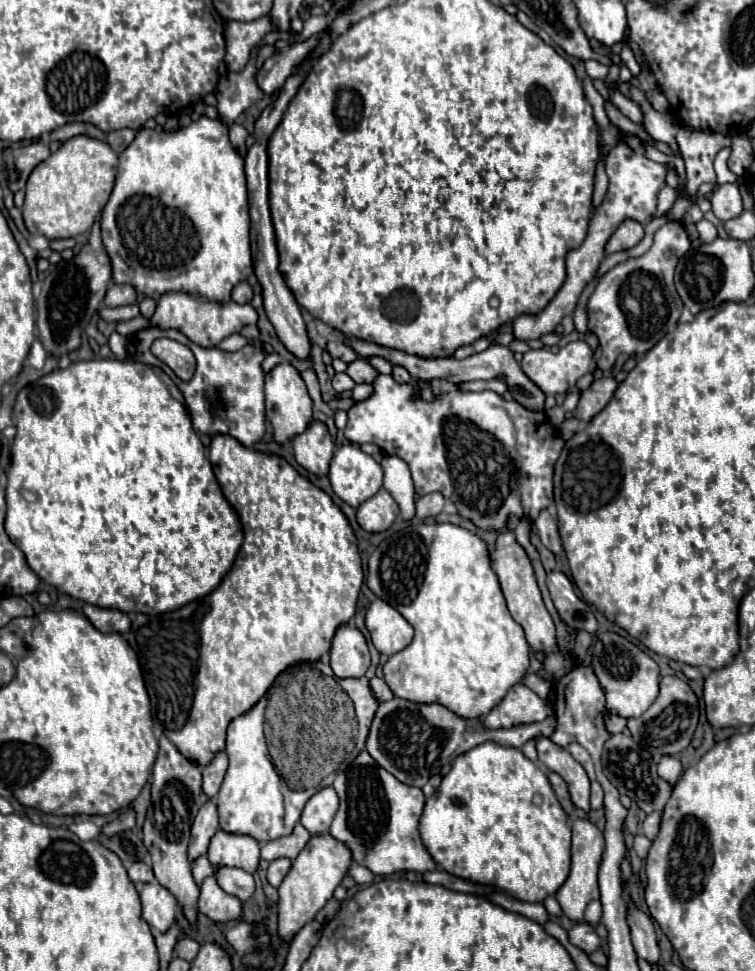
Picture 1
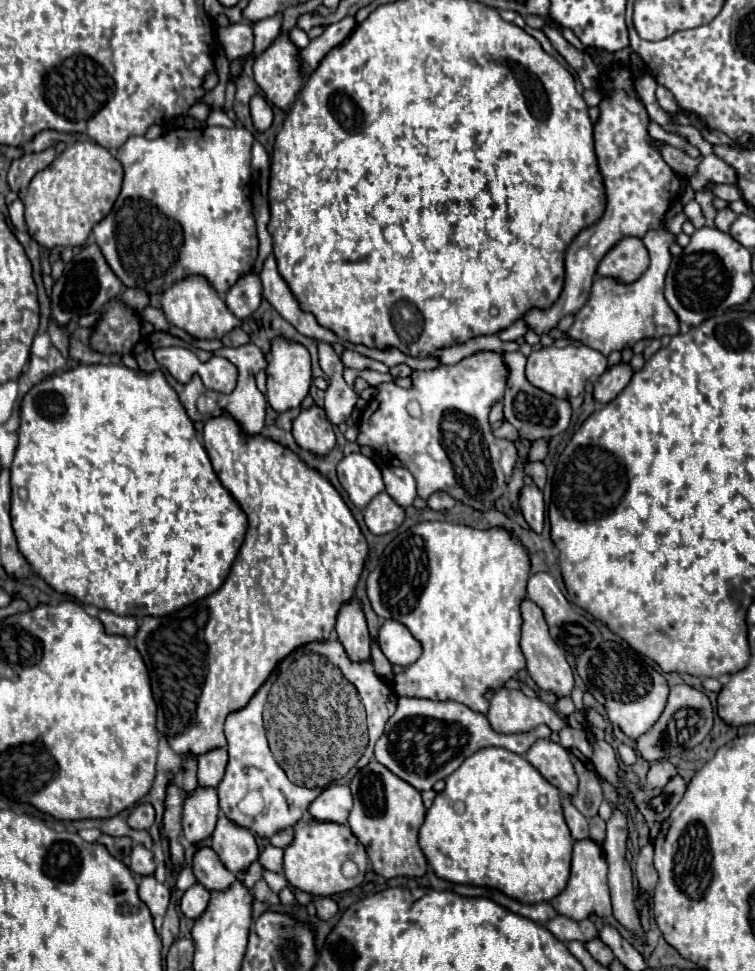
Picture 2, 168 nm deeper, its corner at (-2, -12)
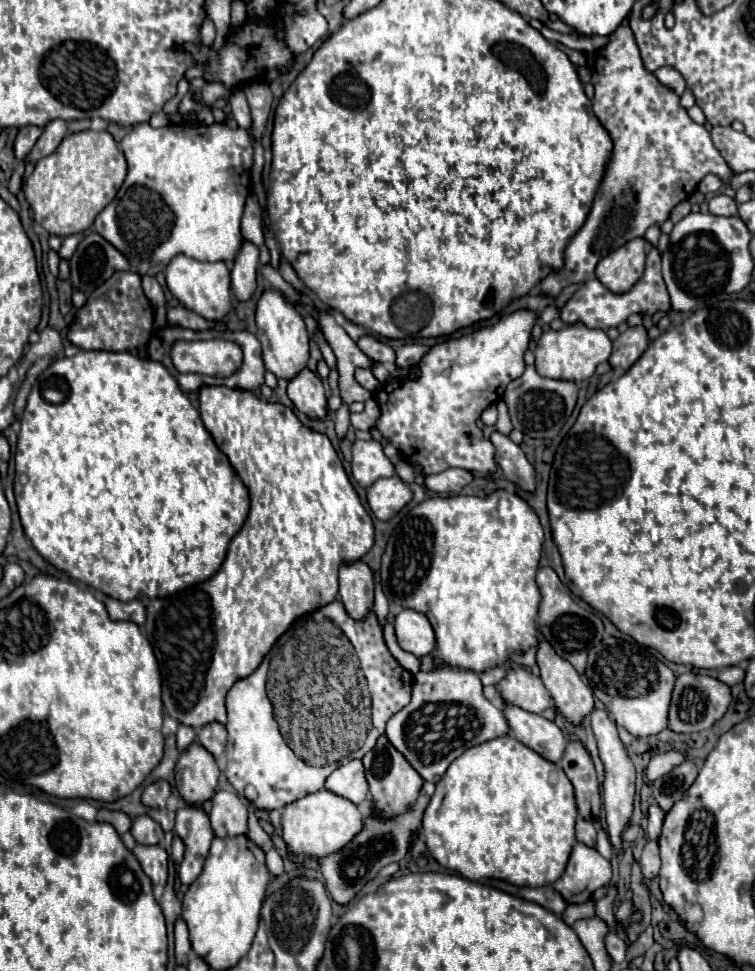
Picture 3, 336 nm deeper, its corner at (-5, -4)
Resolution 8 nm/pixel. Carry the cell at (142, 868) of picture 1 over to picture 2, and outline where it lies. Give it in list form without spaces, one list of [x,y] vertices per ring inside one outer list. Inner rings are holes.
[[[134,846],[132,854],[130,854],[132,866],[130,870],[136,876],[152,876],[156,870],[156,862],[154,862],[154,854],[150,850],[146,850],[144,846]]]

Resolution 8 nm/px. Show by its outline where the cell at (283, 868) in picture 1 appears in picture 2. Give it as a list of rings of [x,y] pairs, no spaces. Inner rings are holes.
[[[266,846],[266,850],[260,854],[258,862],[272,870],[272,872],[282,872],[284,870],[284,850],[282,848],[274,848],[274,846]]]

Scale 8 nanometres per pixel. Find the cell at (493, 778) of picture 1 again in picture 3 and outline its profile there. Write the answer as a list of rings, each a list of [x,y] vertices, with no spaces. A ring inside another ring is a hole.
[[[507,734],[473,746],[451,762],[437,782],[435,794],[423,816],[421,832],[431,856],[441,866],[455,870],[469,880],[497,878],[517,886],[547,886],[563,874],[571,848],[577,842],[577,816],[573,784],[563,768]]]

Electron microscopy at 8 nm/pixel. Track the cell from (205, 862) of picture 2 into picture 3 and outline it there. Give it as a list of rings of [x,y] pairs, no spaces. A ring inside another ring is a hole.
[[[185,804],[177,810],[175,832],[183,838],[187,846],[185,858],[179,866],[179,878],[183,884],[191,884],[201,874],[203,862],[207,858],[207,848],[215,838],[209,824],[209,816],[201,806]]]

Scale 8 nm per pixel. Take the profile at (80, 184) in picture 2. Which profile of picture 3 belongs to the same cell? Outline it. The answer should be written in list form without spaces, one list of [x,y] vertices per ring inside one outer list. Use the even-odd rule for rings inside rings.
[[[83,130],[83,132],[73,132],[63,138],[59,148],[51,154],[45,156],[35,164],[33,174],[27,178],[25,186],[25,196],[27,202],[33,210],[33,218],[37,224],[41,224],[49,234],[55,236],[69,236],[69,234],[79,234],[85,232],[87,228],[93,226],[95,216],[115,198],[119,186],[123,184],[127,174],[127,162],[123,152],[117,148],[113,136],[109,132],[93,132],[93,130]]]

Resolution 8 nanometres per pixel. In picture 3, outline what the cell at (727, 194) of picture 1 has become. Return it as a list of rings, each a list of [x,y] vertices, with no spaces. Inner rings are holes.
[[[717,194],[709,200],[709,212],[715,216],[735,216],[737,214],[737,202],[729,196]]]

